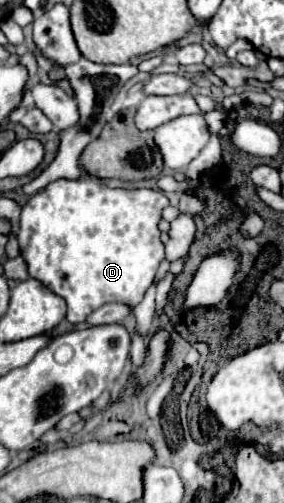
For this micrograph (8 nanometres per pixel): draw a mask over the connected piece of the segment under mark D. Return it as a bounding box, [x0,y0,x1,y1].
[18,169,168,325]

